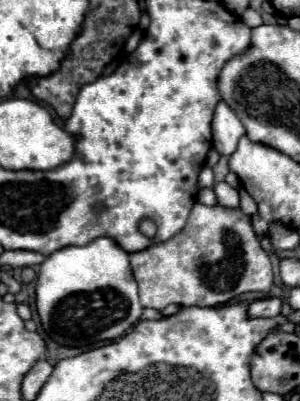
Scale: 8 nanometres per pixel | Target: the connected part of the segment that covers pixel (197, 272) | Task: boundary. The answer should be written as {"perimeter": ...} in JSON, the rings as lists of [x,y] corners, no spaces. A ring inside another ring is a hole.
{"perimeter":[[[196,203],[196,207],[192,207],[190,211],[184,231],[174,235],[168,243],[152,245],[144,251],[130,253],[130,265],[138,283],[140,303],[142,307],[152,309],[164,309],[170,303],[176,303],[180,307],[218,307],[248,291],[270,291],[274,281],[270,257],[256,239],[250,217],[240,209],[228,209],[220,205],[206,207],[202,203]]]}

